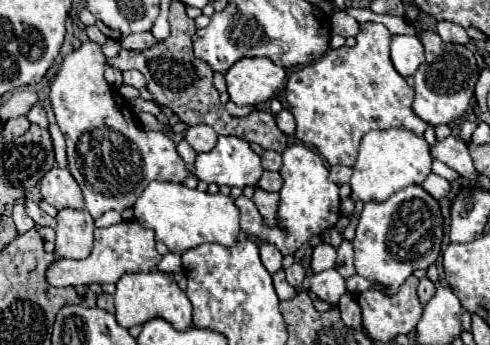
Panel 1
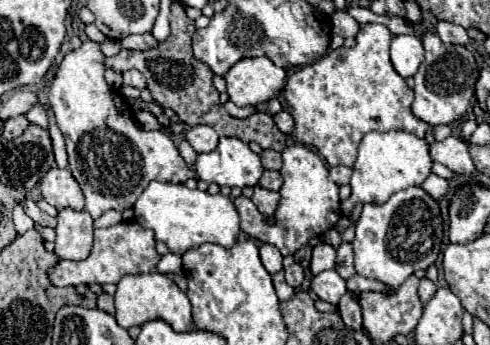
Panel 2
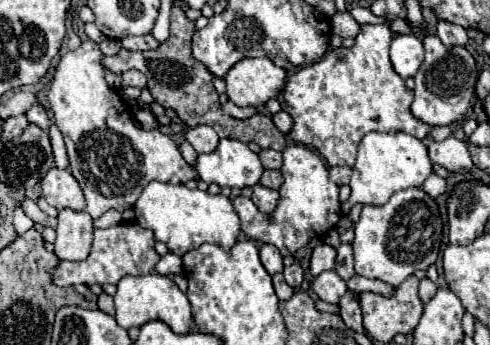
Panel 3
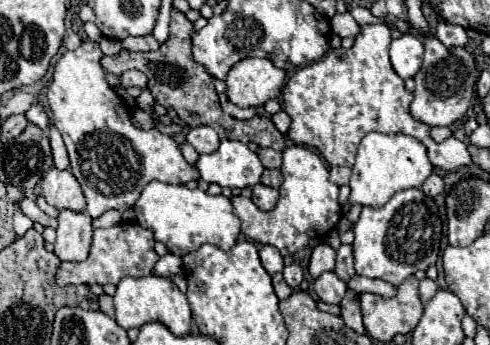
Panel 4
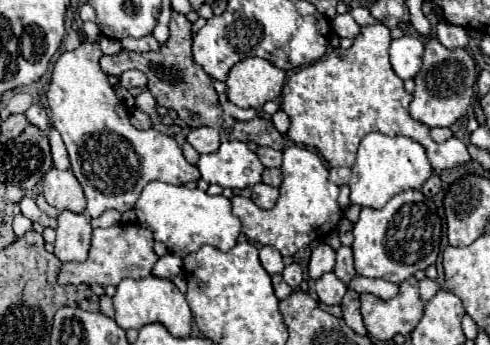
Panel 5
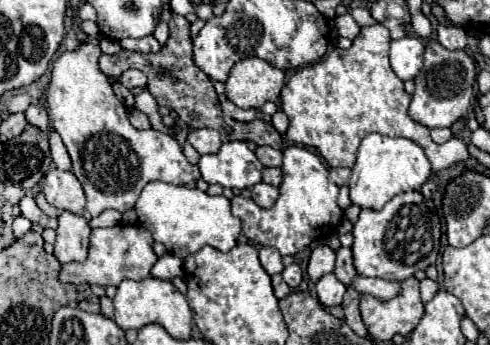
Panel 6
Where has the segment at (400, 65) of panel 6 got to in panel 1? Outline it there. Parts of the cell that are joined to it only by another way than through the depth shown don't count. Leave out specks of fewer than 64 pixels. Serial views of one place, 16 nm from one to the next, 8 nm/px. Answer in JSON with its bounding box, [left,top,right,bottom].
[390,36,424,78]

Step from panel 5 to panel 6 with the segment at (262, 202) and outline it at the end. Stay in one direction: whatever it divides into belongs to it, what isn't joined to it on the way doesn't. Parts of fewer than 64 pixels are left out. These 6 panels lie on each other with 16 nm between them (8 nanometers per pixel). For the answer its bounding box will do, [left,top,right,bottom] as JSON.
[252,182,278,208]

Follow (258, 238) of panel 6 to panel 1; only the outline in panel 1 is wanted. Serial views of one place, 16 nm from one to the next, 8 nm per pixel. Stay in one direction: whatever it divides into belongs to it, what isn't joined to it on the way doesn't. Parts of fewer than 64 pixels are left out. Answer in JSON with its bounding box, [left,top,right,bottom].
[234,142,340,256]

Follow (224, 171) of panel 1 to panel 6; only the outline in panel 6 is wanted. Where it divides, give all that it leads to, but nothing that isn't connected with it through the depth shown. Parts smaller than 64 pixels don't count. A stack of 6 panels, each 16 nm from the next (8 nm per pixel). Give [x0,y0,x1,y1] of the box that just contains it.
[198,142,264,188]

